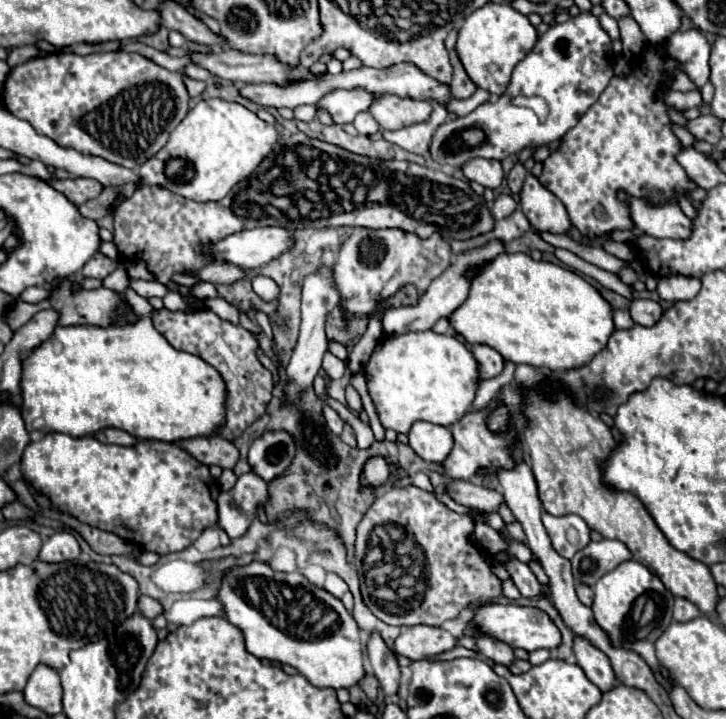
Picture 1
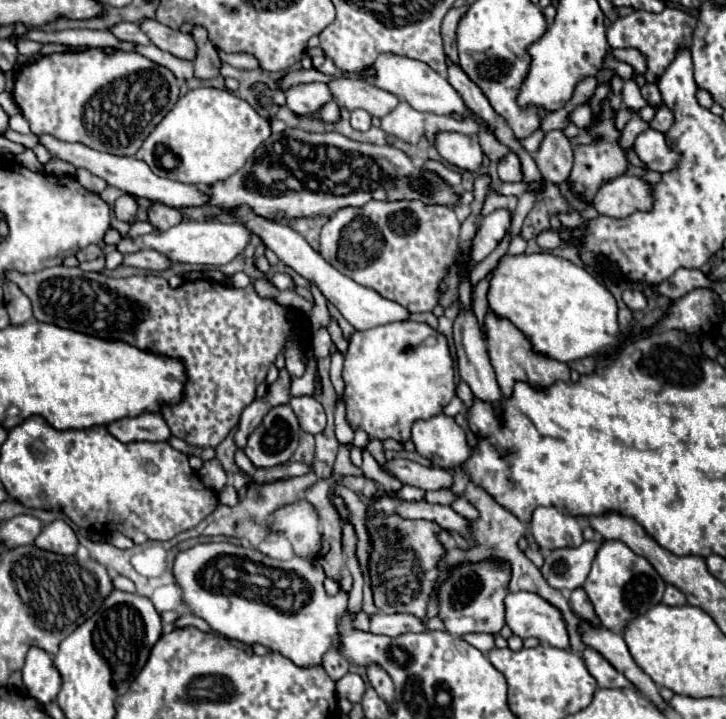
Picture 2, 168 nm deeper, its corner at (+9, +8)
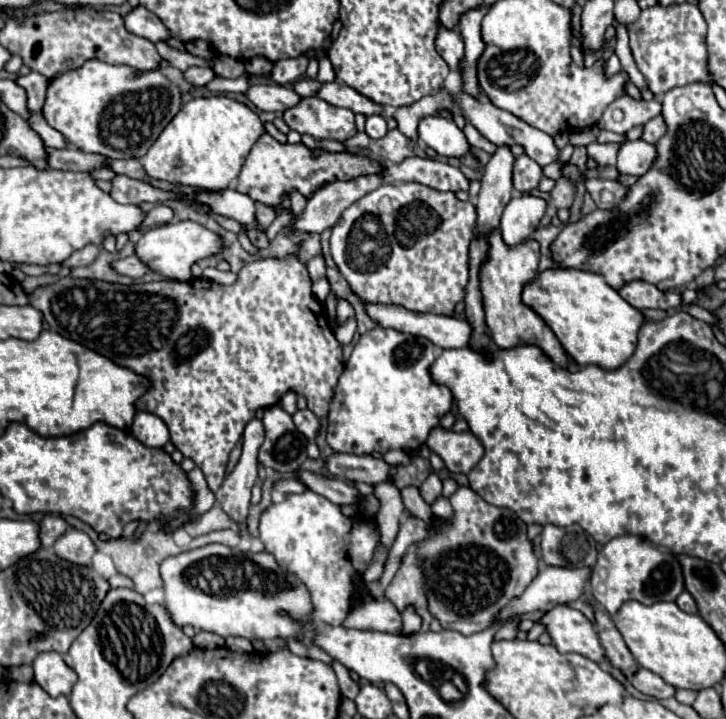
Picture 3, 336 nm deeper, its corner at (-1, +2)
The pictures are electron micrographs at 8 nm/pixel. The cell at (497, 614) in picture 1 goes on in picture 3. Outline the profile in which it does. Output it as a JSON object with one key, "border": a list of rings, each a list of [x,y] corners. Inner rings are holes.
{"border":[[[565,604],[555,606],[555,610],[547,610],[541,616],[539,624],[545,626],[561,654],[575,652],[597,664],[605,662],[605,650],[599,642],[595,624],[589,622],[579,610]]]}

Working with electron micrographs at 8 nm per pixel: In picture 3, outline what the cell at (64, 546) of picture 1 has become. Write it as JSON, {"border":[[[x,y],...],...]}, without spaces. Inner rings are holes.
{"border":[[[69,528],[67,534],[63,534],[63,538],[59,538],[59,542],[53,544],[53,550],[55,550],[55,554],[59,554],[59,558],[63,558],[67,562],[91,566],[91,556],[95,554],[95,544],[85,532],[77,530],[77,528]]]}

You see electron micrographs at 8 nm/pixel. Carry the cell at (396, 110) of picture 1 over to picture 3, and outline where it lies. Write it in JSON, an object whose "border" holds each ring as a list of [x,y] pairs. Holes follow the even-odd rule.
{"border":[[[339,80],[323,84],[321,90],[317,92],[317,96],[333,106],[349,108],[355,114],[365,114],[365,116],[381,114],[381,106],[377,102],[371,102],[371,98],[359,94],[355,88],[347,86],[345,82],[339,82]]]}

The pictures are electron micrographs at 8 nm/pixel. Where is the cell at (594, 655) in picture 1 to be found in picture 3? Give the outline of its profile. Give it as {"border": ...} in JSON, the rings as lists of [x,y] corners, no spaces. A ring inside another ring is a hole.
{"border":[[[639,666],[639,670],[635,672],[635,678],[631,678],[633,688],[637,688],[639,692],[653,696],[653,698],[669,698],[675,694],[675,688],[665,684],[663,678],[659,678],[657,674],[651,674],[649,670],[643,670]]]}

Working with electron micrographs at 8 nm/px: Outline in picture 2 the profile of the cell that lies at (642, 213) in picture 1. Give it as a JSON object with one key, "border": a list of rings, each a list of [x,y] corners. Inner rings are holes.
{"border":[[[617,176],[597,190],[593,206],[605,216],[629,216],[637,208],[651,208],[653,200],[649,200],[649,188],[645,184],[635,176]]]}

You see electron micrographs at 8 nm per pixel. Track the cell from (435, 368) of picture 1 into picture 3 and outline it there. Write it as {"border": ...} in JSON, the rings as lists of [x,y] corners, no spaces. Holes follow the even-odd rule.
{"border":[[[373,328],[361,334],[349,362],[337,382],[331,400],[327,442],[335,452],[371,454],[401,448],[419,448],[429,430],[451,410],[453,394],[431,378],[431,362],[437,348],[427,338],[403,334],[391,328]]]}

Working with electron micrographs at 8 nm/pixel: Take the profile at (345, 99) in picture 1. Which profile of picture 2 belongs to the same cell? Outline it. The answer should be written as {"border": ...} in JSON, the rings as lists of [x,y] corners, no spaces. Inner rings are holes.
{"border":[[[321,82],[289,86],[289,88],[283,90],[283,94],[285,94],[285,100],[287,100],[287,108],[293,110],[295,114],[301,114],[301,116],[315,112],[323,104],[333,100],[333,96],[329,96],[327,84],[321,84]]]}

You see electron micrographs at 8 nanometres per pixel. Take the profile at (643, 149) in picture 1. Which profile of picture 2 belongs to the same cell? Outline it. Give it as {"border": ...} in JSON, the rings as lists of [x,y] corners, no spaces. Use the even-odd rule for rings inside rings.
{"border":[[[603,102],[603,116],[599,118],[597,124],[591,124],[589,132],[593,136],[599,136],[601,142],[593,144],[593,146],[575,146],[575,164],[569,176],[569,182],[573,184],[573,190],[583,194],[583,198],[587,202],[593,202],[593,192],[597,192],[597,184],[605,184],[605,180],[613,180],[613,176],[621,176],[625,174],[627,168],[627,158],[625,152],[621,150],[621,146],[617,144],[617,138],[621,136],[615,128],[615,120],[609,108],[609,102]]]}

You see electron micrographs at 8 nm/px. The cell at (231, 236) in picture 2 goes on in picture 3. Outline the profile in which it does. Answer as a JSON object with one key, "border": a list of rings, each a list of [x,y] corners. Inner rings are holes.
{"border":[[[185,220],[185,222],[175,222],[175,224],[169,222],[169,224],[147,230],[141,236],[141,240],[135,244],[135,254],[151,270],[157,270],[157,272],[161,272],[163,276],[167,276],[171,280],[189,280],[191,278],[191,266],[195,262],[199,262],[203,258],[209,258],[209,256],[215,256],[223,248],[225,248],[225,242],[217,232],[205,228],[197,222]]]}

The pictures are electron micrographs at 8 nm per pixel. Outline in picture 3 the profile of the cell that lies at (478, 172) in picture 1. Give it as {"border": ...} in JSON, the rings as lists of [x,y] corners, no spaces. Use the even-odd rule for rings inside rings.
{"border":[[[429,116],[419,122],[419,138],[445,158],[461,158],[471,152],[463,130],[455,122],[439,116]]]}

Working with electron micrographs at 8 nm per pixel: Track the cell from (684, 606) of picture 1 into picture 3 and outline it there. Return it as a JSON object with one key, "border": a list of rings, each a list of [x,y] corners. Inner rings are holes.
{"border":[[[683,590],[683,594],[679,594],[679,598],[675,600],[675,604],[677,604],[683,612],[691,612],[691,614],[697,612],[697,604],[695,604],[693,596],[691,596],[687,590]]]}

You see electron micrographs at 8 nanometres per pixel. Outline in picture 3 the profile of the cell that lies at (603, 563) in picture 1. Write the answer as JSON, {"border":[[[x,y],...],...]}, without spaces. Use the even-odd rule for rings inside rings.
{"border":[[[545,566],[527,586],[523,596],[515,598],[507,608],[501,610],[499,620],[505,620],[519,612],[537,612],[549,610],[555,604],[569,604],[585,594],[589,576],[589,568]]]}

